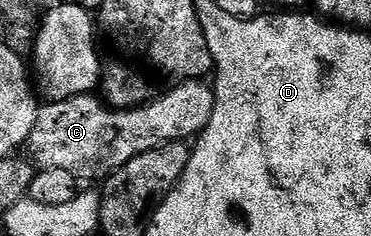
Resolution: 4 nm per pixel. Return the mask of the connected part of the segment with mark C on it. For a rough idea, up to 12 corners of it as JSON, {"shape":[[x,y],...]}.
{"shape":[[201,80],[108,110],[86,92],[38,109],[40,169],[105,180],[140,154],[196,139]]}

